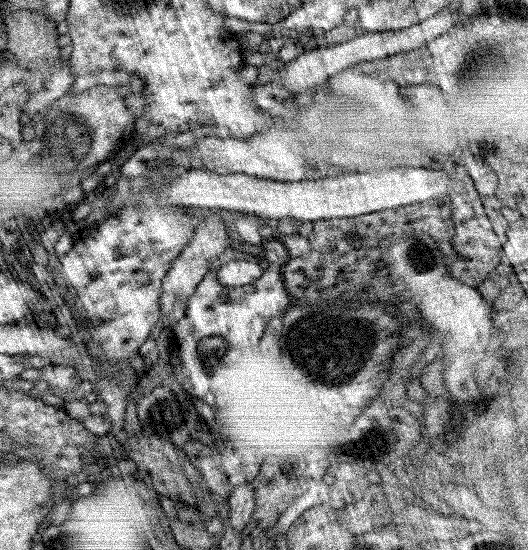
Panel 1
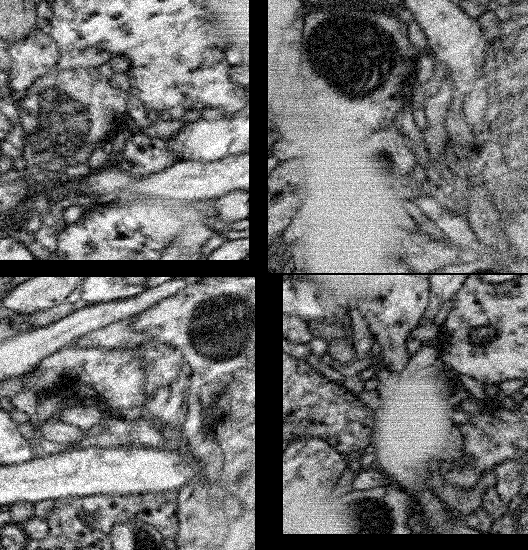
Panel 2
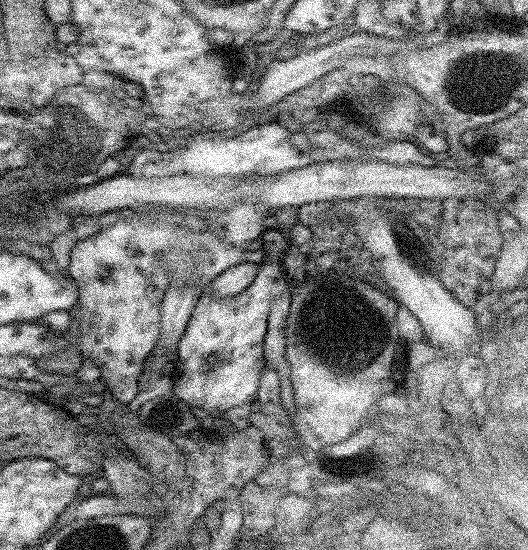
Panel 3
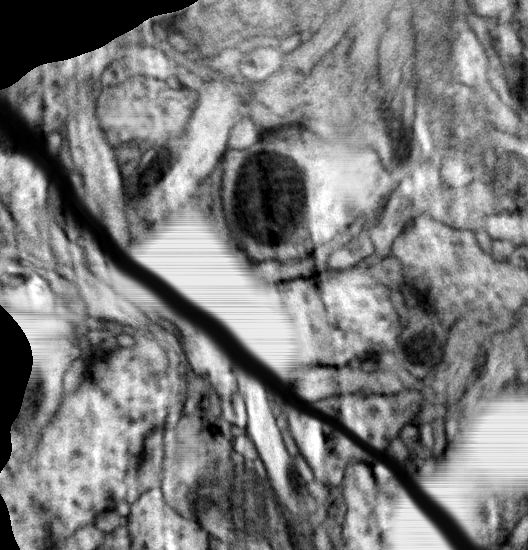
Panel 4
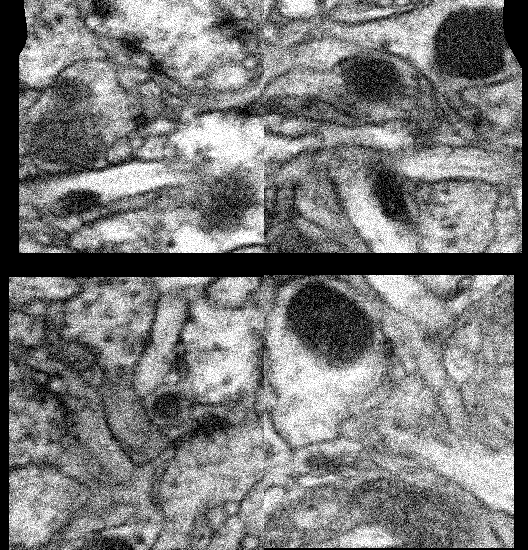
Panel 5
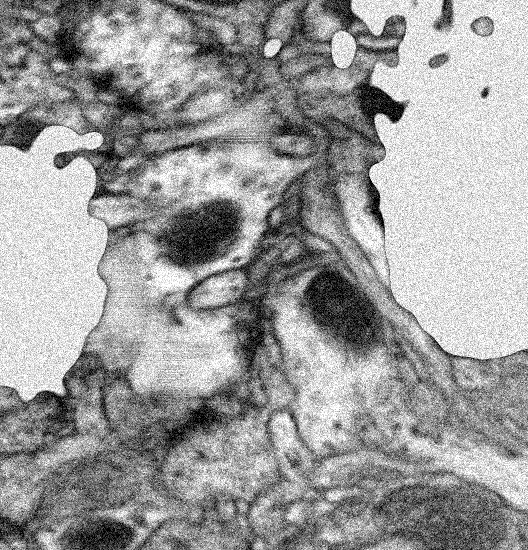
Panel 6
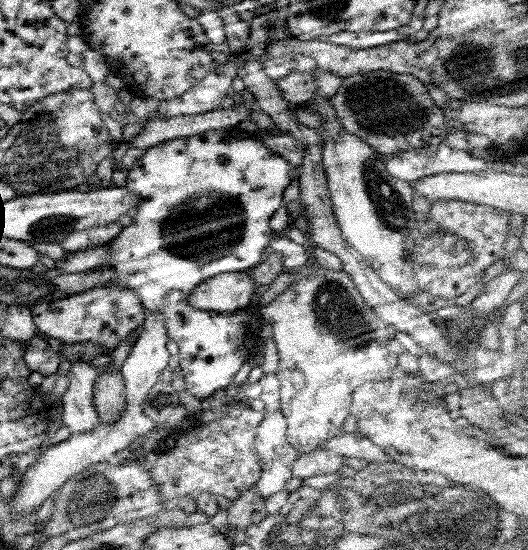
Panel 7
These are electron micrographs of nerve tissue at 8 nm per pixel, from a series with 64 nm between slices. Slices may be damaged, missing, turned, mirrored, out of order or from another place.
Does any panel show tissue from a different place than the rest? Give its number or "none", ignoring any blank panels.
none

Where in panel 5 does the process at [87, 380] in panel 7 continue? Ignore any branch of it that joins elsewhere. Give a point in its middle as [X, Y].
[95, 434]

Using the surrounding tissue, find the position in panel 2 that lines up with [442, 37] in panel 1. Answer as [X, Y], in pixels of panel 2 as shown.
[178, 296]

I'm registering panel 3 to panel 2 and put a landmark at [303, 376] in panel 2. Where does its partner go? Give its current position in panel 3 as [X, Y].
[25, 405]

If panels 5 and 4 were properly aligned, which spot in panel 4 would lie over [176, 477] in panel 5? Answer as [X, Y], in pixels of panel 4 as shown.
[482, 308]

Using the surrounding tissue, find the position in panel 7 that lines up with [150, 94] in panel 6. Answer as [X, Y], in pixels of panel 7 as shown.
[155, 83]

